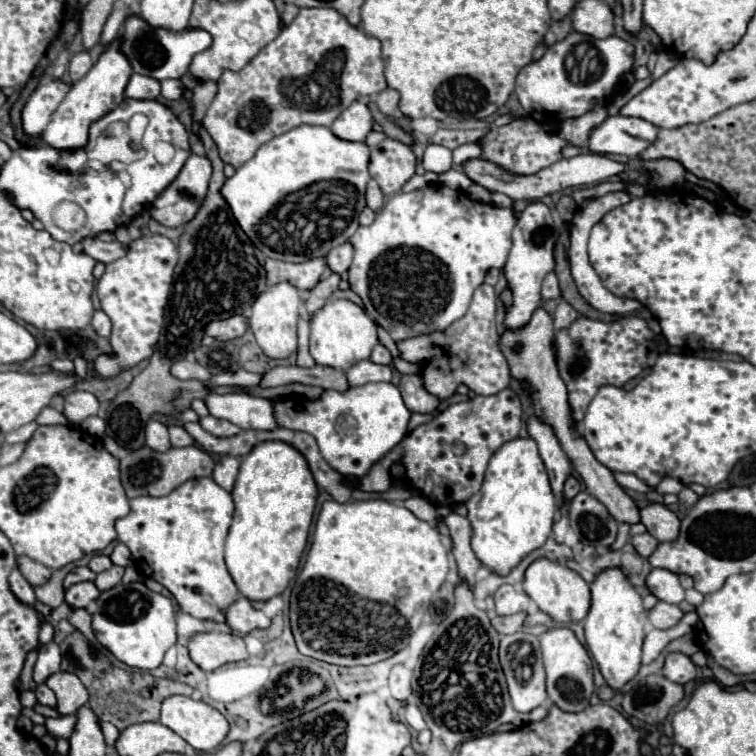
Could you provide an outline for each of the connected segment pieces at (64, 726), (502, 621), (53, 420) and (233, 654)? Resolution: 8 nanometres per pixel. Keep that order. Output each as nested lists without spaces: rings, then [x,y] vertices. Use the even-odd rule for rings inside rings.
[[[64,715],[58,719],[46,719],[46,729],[56,739],[68,739],[74,723],[76,723],[76,715]]]
[[[516,613],[516,615],[508,615],[508,617],[492,617],[492,625],[494,625],[494,629],[498,631],[498,633],[502,633],[502,635],[506,635],[506,633],[516,633],[520,627],[522,627],[522,623],[524,623],[524,617],[526,617],[526,613]]]
[[[46,407],[40,415],[38,415],[38,425],[64,425],[64,427],[70,427],[70,423],[68,423],[68,419],[60,413],[60,411],[56,411],[56,409],[52,409],[52,407]]]
[[[198,633],[188,641],[190,659],[204,671],[214,671],[224,663],[248,657],[242,637],[232,633]]]

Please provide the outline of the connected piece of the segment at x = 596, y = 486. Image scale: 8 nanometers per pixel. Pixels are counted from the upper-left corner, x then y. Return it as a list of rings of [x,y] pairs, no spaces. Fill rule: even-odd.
[[[538,307],[532,313],[532,319],[518,327],[518,329],[504,329],[502,337],[500,337],[500,349],[502,353],[506,353],[506,359],[510,363],[510,373],[516,379],[526,379],[530,385],[530,399],[532,399],[532,409],[534,409],[534,417],[538,417],[544,425],[550,425],[552,431],[556,433],[564,453],[568,455],[570,463],[574,465],[578,477],[582,479],[582,483],[586,485],[586,491],[590,495],[594,495],[606,509],[608,513],[618,521],[618,523],[628,523],[628,525],[636,525],[640,523],[640,513],[638,513],[638,505],[634,503],[634,499],[616,483],[612,471],[604,465],[600,465],[582,431],[578,429],[574,417],[572,417],[572,409],[568,405],[568,393],[566,393],[566,385],[558,373],[558,365],[556,365],[556,349],[554,349],[554,327],[552,327],[552,317],[548,315],[548,311],[544,307]]]

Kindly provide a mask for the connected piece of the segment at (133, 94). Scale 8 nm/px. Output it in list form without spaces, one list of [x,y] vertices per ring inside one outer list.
[[[134,73],[126,85],[126,91],[124,91],[126,97],[130,99],[158,99],[160,95],[160,83],[152,77],[146,77],[146,75],[138,75]]]

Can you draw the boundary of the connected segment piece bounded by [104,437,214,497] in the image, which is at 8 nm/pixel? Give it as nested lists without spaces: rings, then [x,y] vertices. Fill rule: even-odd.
[[[108,437],[104,439],[104,445],[120,461],[122,485],[124,485],[128,497],[140,497],[140,495],[162,497],[162,495],[168,495],[174,489],[178,489],[184,481],[194,479],[194,477],[210,477],[214,471],[212,457],[206,451],[198,449],[196,445],[180,447],[180,449],[172,447],[166,453],[156,453],[150,447],[142,447],[142,449],[138,449],[138,453],[122,453],[122,449],[118,449],[118,445],[114,445],[114,441],[110,441]]]

